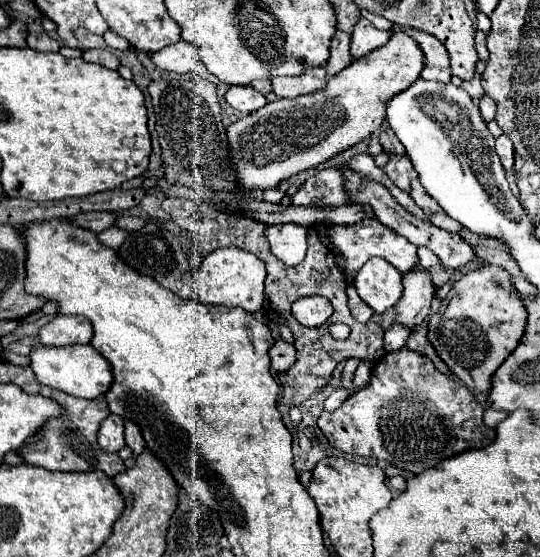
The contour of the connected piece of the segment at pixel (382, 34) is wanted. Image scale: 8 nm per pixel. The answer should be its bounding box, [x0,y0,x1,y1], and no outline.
[351,18,391,60]

